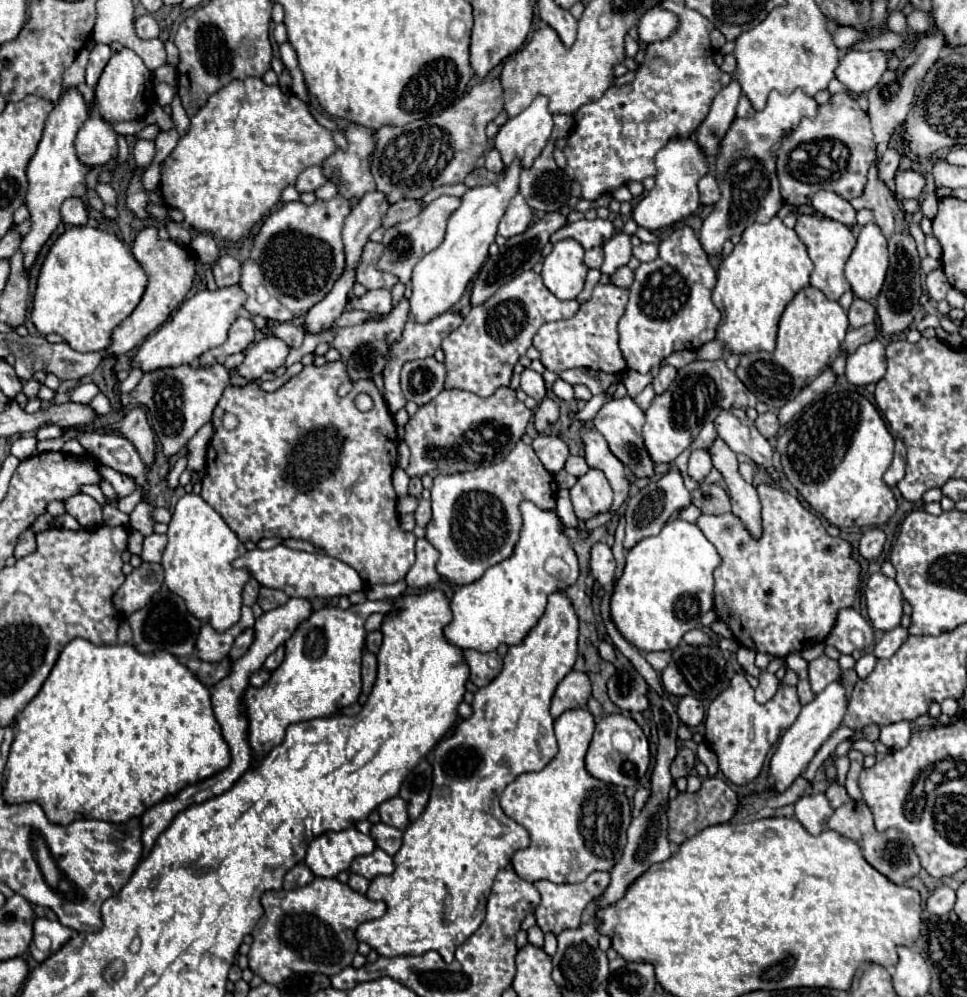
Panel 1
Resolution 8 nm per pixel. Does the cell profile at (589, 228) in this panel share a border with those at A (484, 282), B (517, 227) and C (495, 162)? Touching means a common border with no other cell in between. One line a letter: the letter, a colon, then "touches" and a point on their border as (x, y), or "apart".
A: touches (556, 231)
B: apart
C: apart

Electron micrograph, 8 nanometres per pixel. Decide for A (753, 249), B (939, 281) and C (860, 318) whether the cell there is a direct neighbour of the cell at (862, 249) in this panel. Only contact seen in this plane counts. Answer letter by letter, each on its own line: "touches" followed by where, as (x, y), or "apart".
A: apart
B: apart
C: touches (863, 299)

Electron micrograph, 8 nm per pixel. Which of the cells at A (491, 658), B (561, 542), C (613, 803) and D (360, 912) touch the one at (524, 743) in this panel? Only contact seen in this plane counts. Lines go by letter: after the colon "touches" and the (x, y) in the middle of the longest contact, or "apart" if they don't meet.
A: touches (496, 676)
B: touches (538, 618)
C: touches (512, 781)
D: touches (371, 919)

